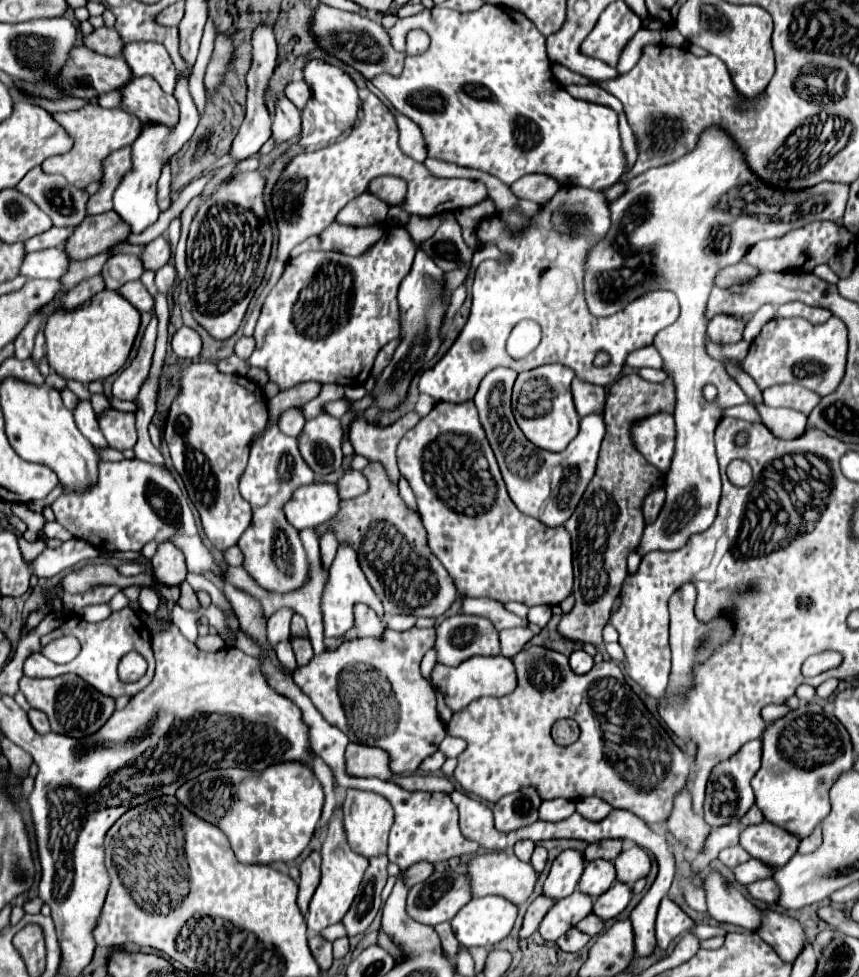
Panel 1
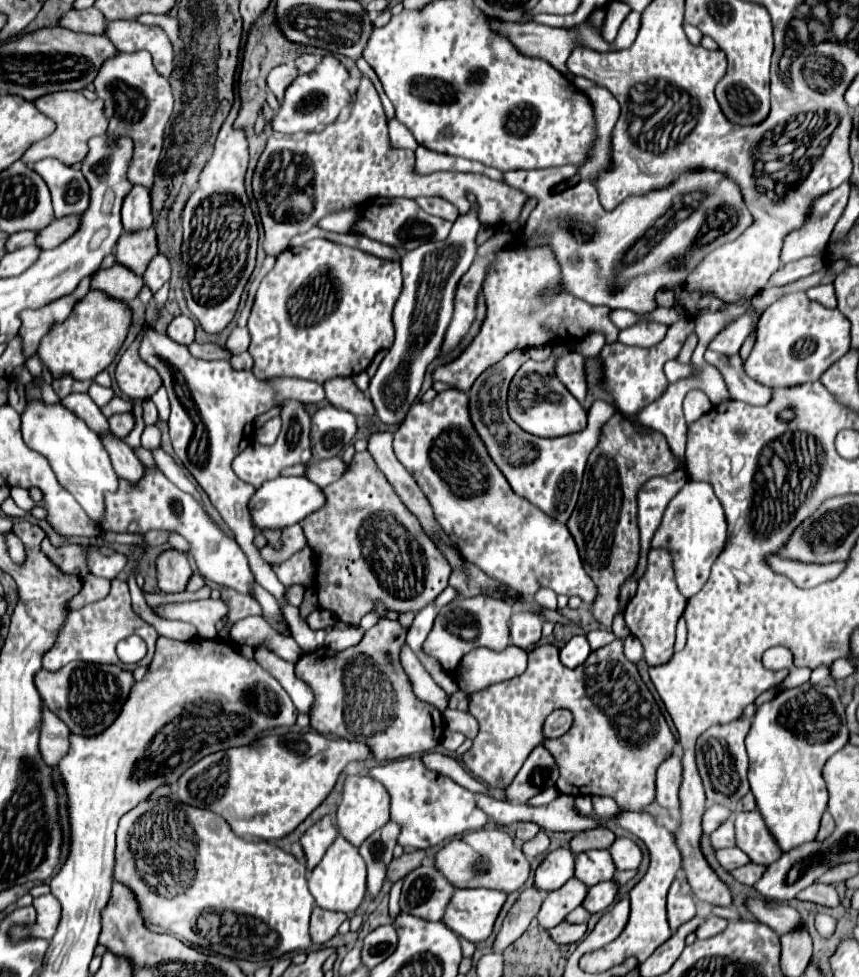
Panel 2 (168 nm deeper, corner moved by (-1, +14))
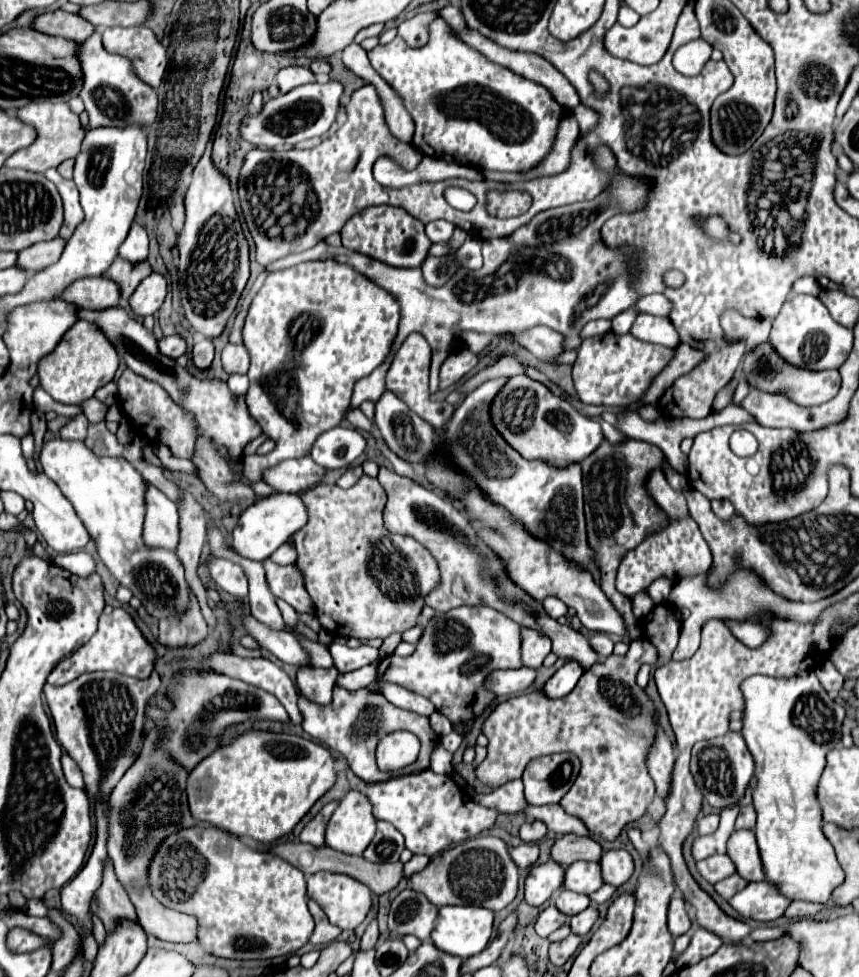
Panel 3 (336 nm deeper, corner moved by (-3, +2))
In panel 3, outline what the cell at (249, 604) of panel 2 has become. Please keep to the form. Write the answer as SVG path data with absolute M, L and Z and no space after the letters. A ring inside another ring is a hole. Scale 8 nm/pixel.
M297 637L297 639L303 641L303 647L305 647L305 649L311 649L311 659L315 661L313 667L323 667L323 669L335 667L335 665L333 665L333 657L331 657L331 653L329 653L329 649L327 649L325 645L307 641L307 639L303 639L303 637Z

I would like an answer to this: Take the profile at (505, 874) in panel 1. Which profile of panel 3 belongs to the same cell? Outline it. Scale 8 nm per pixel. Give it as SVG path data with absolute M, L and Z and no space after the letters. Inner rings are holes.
M481 835L467 839L435 857L419 873L409 877L409 887L423 893L435 907L443 905L475 905L491 911L501 911L507 907L519 885L519 869L511 861L507 845L491 835Z

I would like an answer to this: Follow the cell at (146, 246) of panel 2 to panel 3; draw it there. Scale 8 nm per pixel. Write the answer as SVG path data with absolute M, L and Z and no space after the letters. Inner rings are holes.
M117 257L111 267L107 269L107 273L103 273L107 279L115 281L121 289L121 299L123 303L127 303L127 299L131 297L131 293L135 291L135 287L151 273L151 267L147 261L143 261L141 265L131 265L129 261L123 261L121 257Z

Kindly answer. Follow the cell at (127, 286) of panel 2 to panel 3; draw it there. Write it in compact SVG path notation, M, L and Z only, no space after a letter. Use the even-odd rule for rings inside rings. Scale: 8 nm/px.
M85 277L61 291L59 299L83 309L107 309L107 305L119 305L119 285L107 277Z

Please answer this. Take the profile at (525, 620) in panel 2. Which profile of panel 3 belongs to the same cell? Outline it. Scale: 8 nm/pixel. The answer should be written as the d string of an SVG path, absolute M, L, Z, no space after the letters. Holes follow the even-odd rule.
M523 629L523 665L531 669L539 669L543 665L543 659L551 653L551 639L535 629Z

